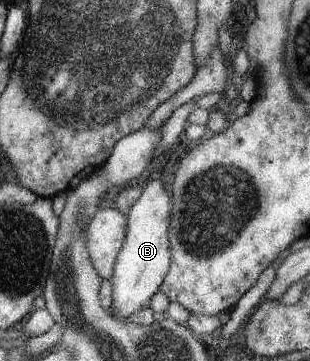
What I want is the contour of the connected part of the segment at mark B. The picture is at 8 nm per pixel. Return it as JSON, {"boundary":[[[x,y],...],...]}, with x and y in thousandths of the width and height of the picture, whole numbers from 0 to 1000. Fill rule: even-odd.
{"boundary":[[[487,499],[455,524],[448,548],[410,584],[403,659],[377,695],[358,784],[361,873],[406,878],[452,853],[474,850],[477,831],[513,803],[545,742],[542,620],[552,593],[548,529],[535,529],[516,499]]]}

